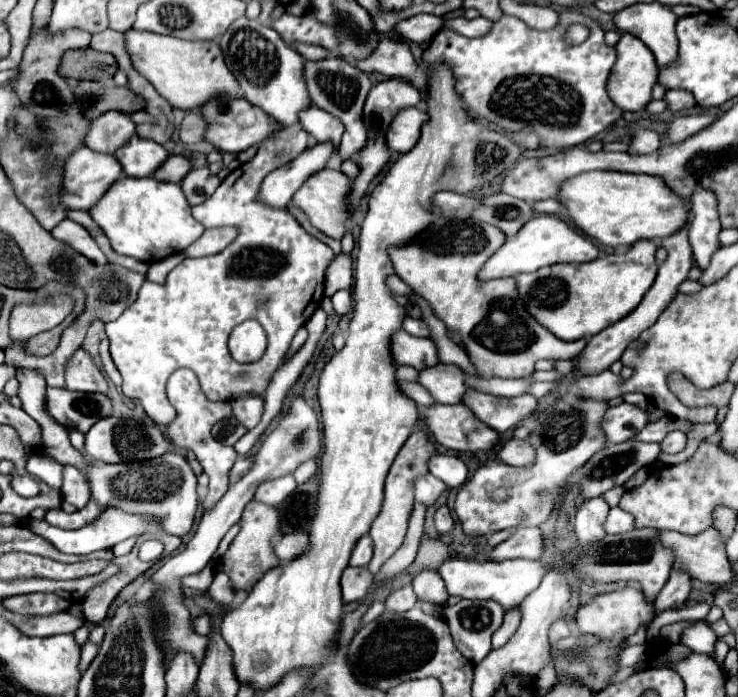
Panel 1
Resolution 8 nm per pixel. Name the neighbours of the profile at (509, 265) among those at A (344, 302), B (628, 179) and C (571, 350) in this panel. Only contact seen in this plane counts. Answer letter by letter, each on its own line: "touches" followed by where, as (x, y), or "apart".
A: apart
B: touches (585, 235)
C: touches (487, 260)

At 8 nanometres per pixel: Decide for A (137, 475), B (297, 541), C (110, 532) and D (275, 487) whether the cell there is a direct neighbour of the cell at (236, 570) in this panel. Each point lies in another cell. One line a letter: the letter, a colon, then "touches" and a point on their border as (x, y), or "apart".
A: apart
B: touches (275, 551)
C: apart
D: touches (264, 504)

